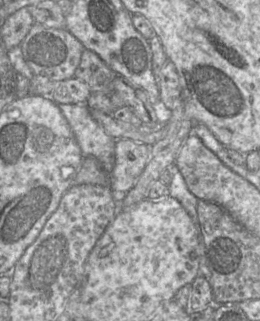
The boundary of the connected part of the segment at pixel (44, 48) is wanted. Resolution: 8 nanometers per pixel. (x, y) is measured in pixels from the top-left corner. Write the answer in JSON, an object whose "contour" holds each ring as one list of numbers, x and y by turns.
{"contour":[[35,22,22,42,20,49,32,72,28,95,50,99,58,83,74,78,82,53,85,50,82,43,67,29,47,28]]}

